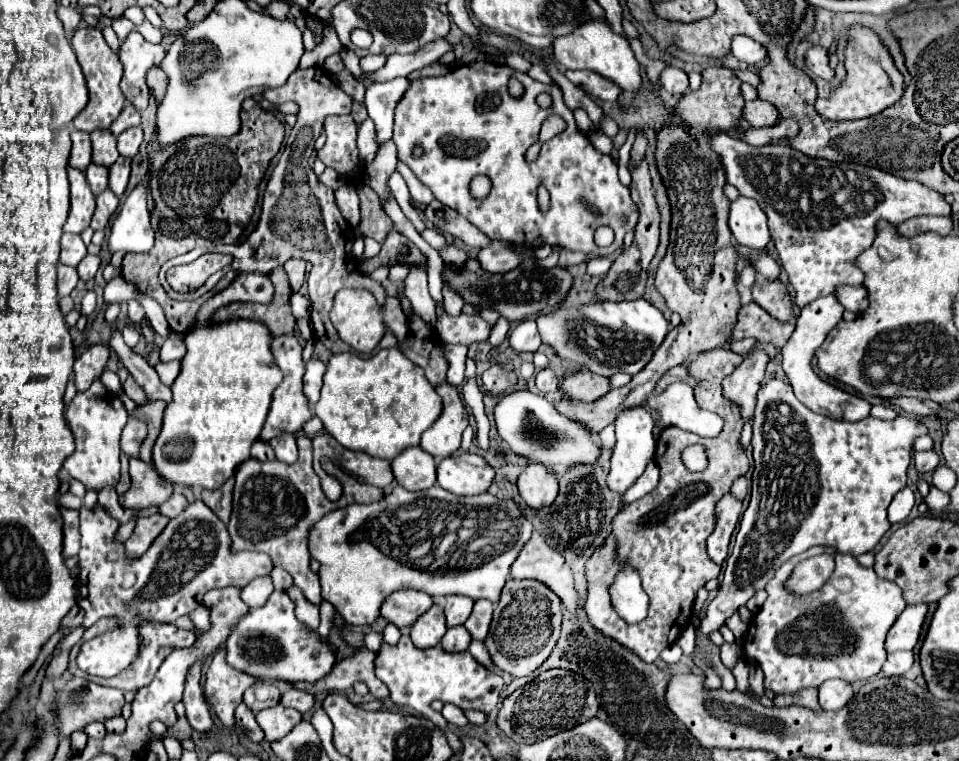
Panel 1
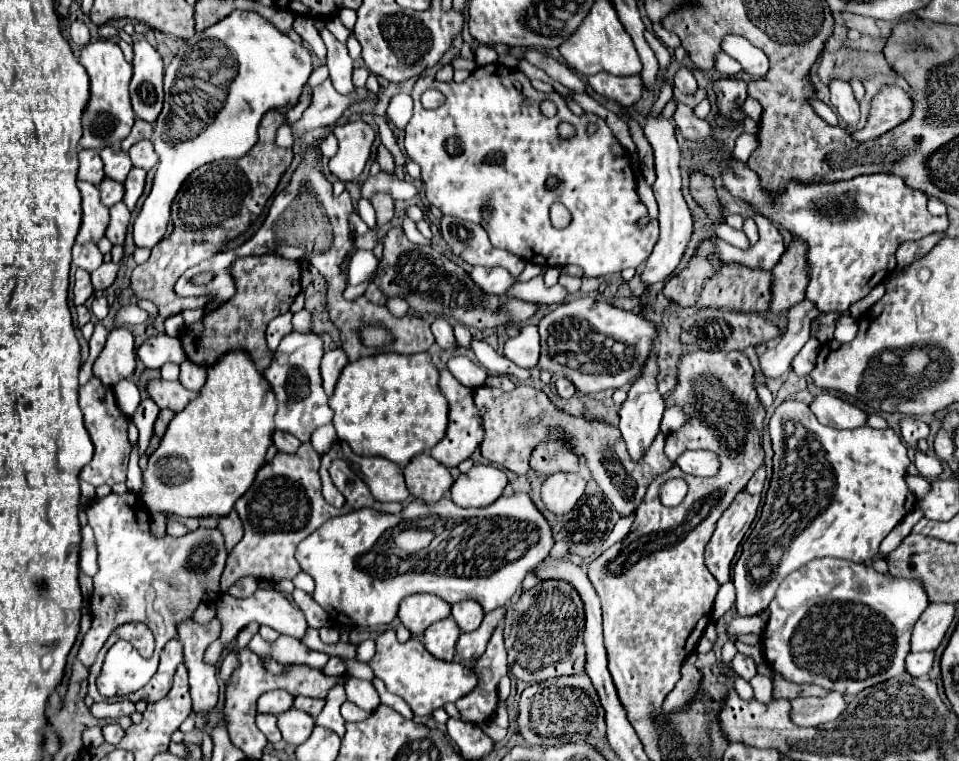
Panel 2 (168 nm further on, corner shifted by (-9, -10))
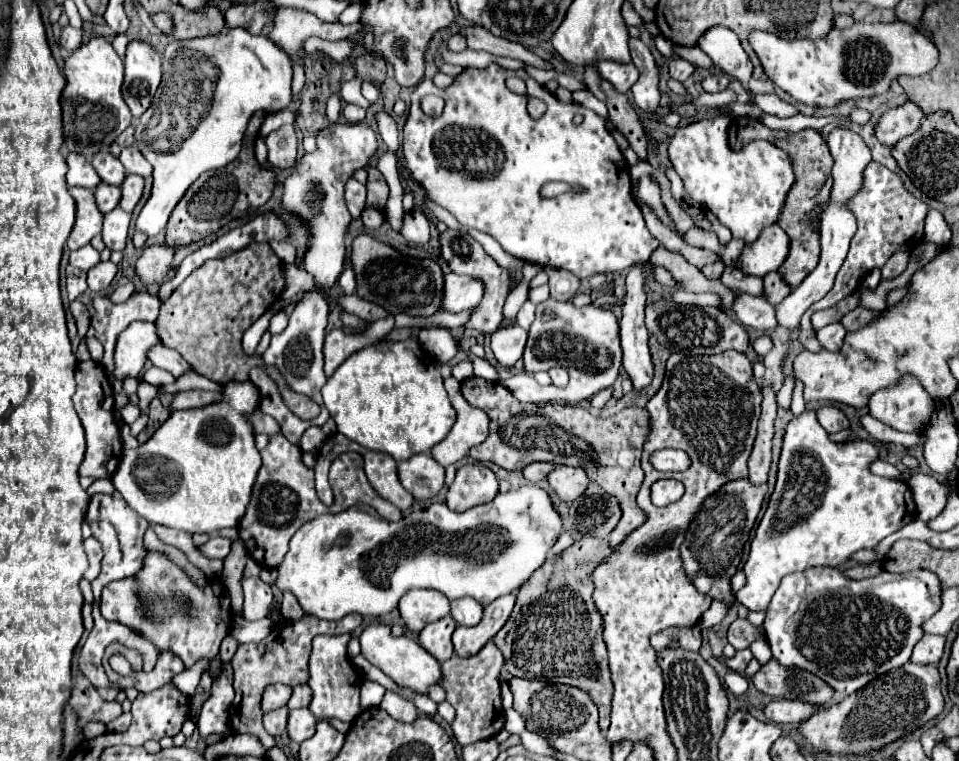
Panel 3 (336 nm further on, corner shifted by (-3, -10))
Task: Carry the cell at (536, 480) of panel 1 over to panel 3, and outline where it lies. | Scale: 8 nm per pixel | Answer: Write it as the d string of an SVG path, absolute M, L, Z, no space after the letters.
M567 465L555 467L549 473L547 481L563 501L577 499L589 485L589 477L583 467L567 467Z

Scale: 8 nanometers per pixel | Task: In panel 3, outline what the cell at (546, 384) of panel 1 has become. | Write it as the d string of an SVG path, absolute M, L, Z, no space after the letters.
M553 367L553 369L549 369L549 375L551 375L551 379L553 379L553 385L557 385L557 387L565 387L567 381L569 381L567 369L563 369L563 367Z

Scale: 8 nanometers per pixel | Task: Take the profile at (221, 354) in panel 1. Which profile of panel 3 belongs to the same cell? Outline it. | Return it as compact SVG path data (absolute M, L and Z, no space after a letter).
M229 383L225 385L223 403L215 403L203 409L175 411L153 433L149 441L137 449L125 449L117 471L111 477L113 487L123 495L127 505L135 509L149 523L181 529L187 533L215 533L225 527L237 527L251 499L251 489L261 467L261 455L255 447L253 427L245 421L249 411L259 407L259 391L255 385Z

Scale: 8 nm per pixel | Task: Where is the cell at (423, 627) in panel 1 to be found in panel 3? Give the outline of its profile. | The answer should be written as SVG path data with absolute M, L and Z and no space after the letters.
M451 615L429 623L421 633L419 633L419 643L441 663L447 661L453 655L453 643L451 643L451 633L455 631L457 623L453 621Z

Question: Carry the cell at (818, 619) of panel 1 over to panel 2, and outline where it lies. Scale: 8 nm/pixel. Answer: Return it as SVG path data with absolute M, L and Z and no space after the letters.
M813 559L805 567L785 577L779 585L775 599L769 605L769 623L761 635L765 649L763 655L769 667L791 683L819 685L827 691L857 695L871 685L903 673L913 625L927 605L925 591L921 591L921 585L913 581L893 579L889 573L883 575L869 565L845 559Z

